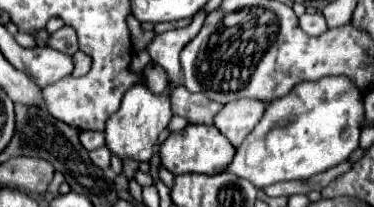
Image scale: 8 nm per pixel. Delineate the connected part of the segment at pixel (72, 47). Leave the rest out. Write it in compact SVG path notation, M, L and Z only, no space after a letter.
M62 26L54 34L50 34L50 38L46 40L46 46L54 48L54 50L60 50L60 52L64 52L68 56L72 56L78 50L74 28L72 26Z

